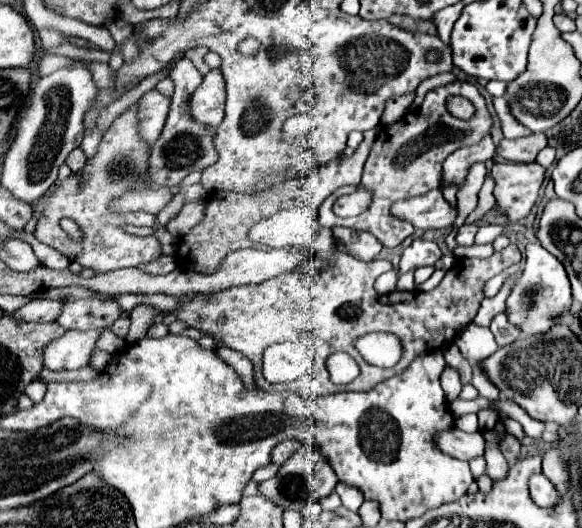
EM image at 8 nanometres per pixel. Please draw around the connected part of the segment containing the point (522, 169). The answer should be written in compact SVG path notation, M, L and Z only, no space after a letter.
M533 162L533 164L495 164L491 174L497 182L495 192L493 192L495 200L497 200L497 208L511 220L525 218L531 212L531 208L539 196L539 188L545 178L545 168L541 168L537 162Z

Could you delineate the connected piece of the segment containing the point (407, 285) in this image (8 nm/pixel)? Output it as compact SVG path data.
M411 269L402 275L397 282L397 290L399 291L413 291L416 289L414 283L414 273L416 269Z

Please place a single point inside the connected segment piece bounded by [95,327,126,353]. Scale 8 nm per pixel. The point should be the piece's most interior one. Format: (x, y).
(107, 341)

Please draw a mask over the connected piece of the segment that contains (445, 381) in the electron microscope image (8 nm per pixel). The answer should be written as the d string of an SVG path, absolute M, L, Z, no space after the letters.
M447 366L445 372L441 374L441 386L443 386L443 390L445 390L447 400L453 402L453 400L459 396L461 388L463 388L461 378L459 378L459 372L457 372L455 368L449 368L449 366Z

